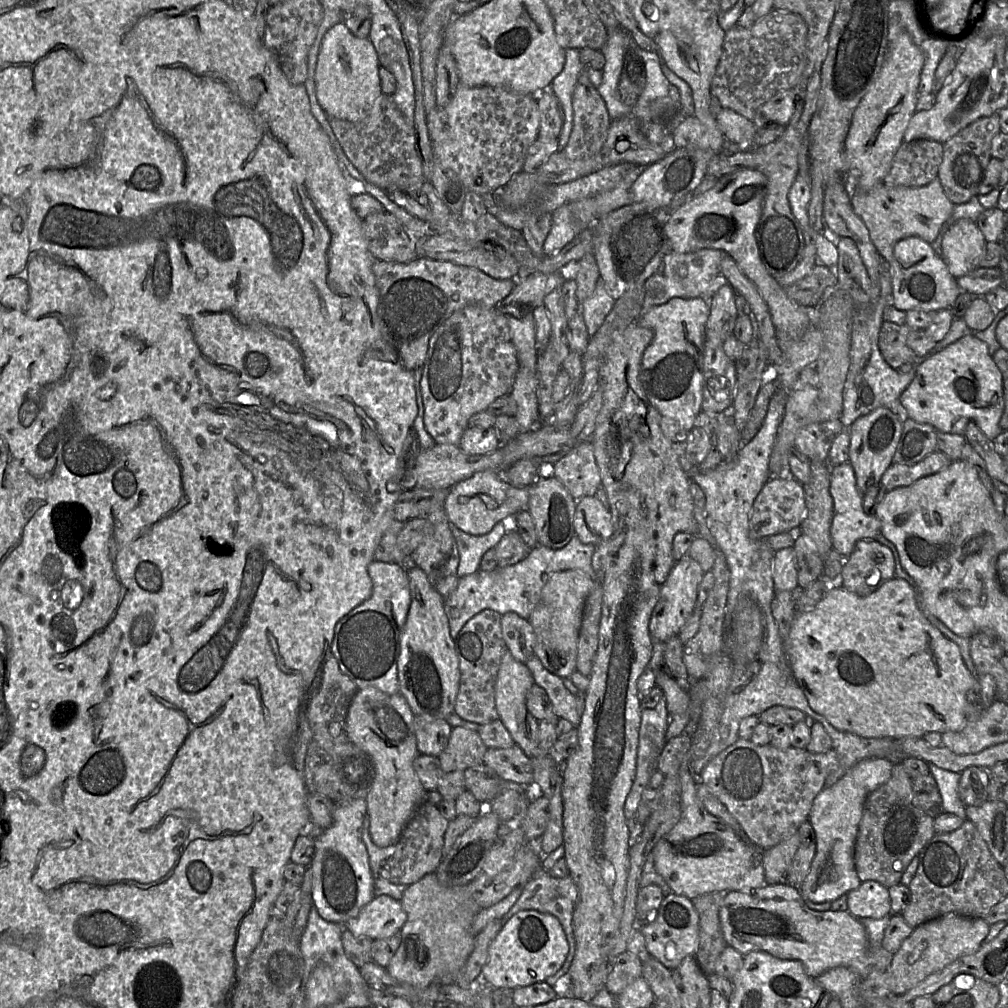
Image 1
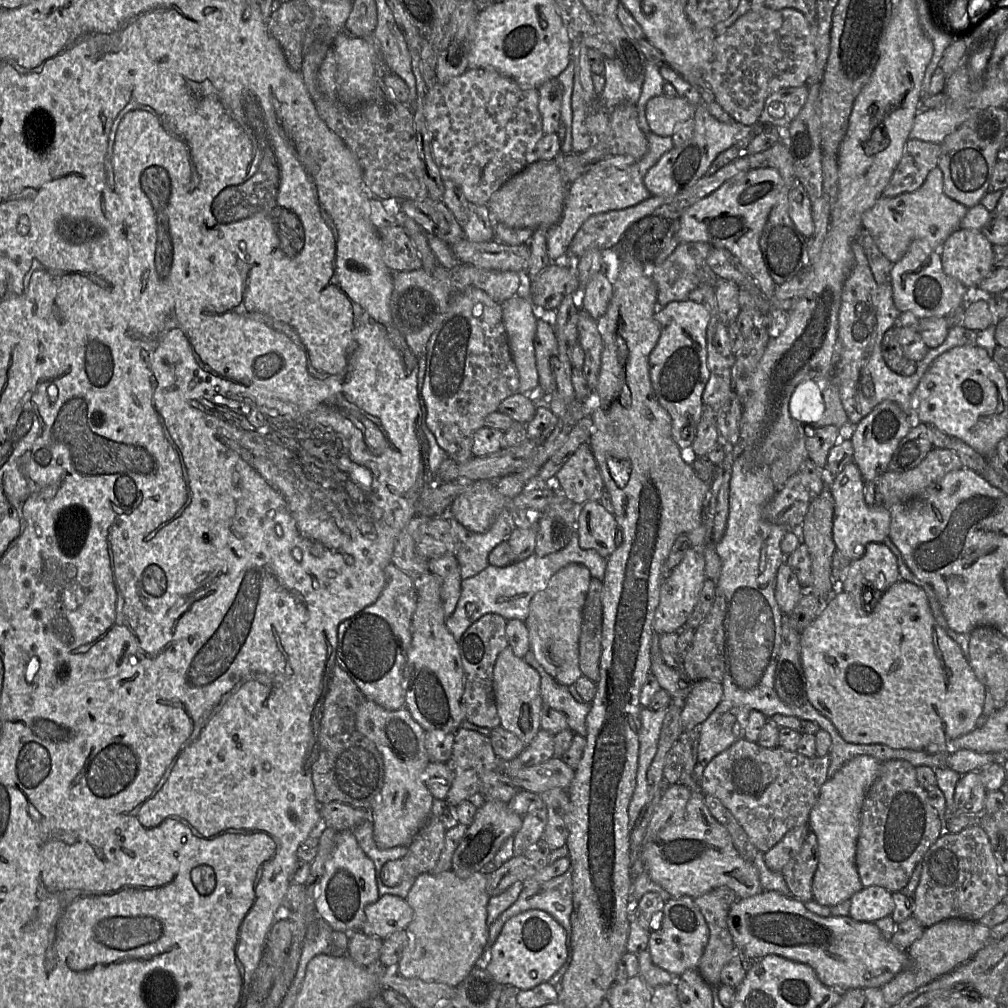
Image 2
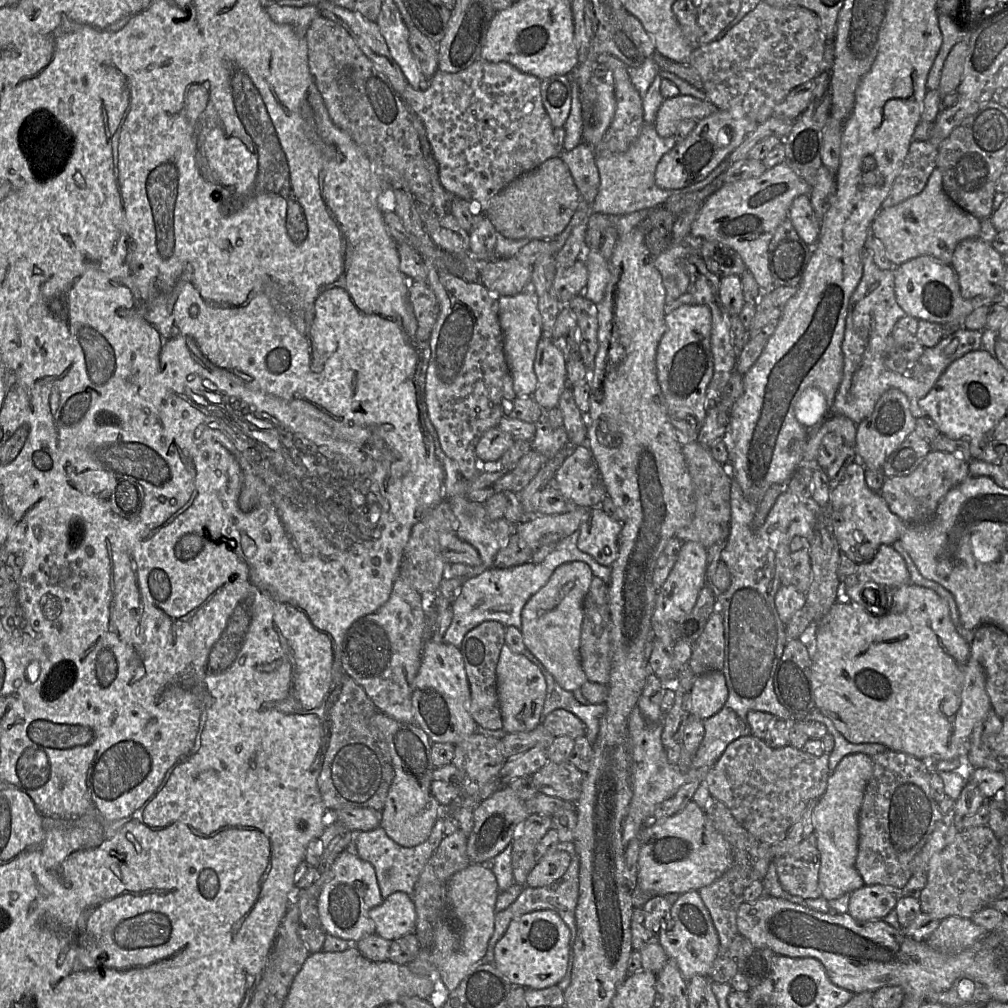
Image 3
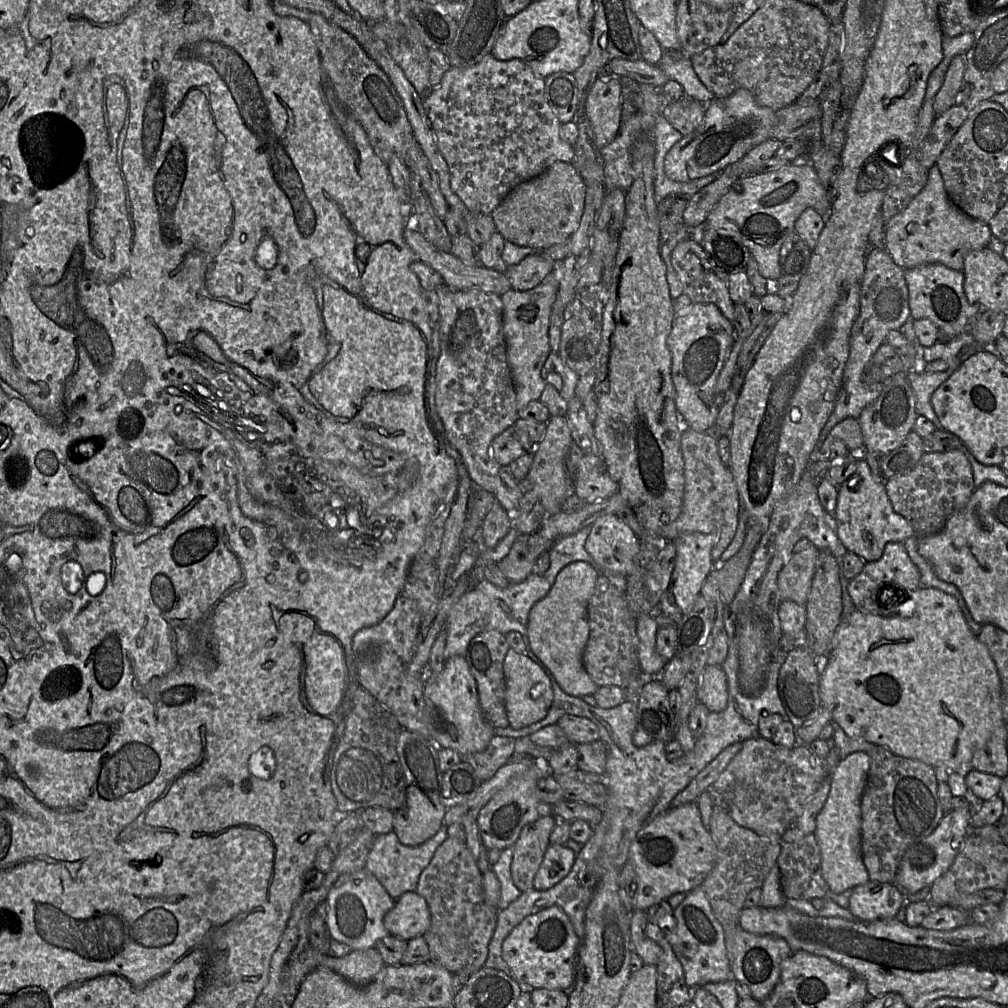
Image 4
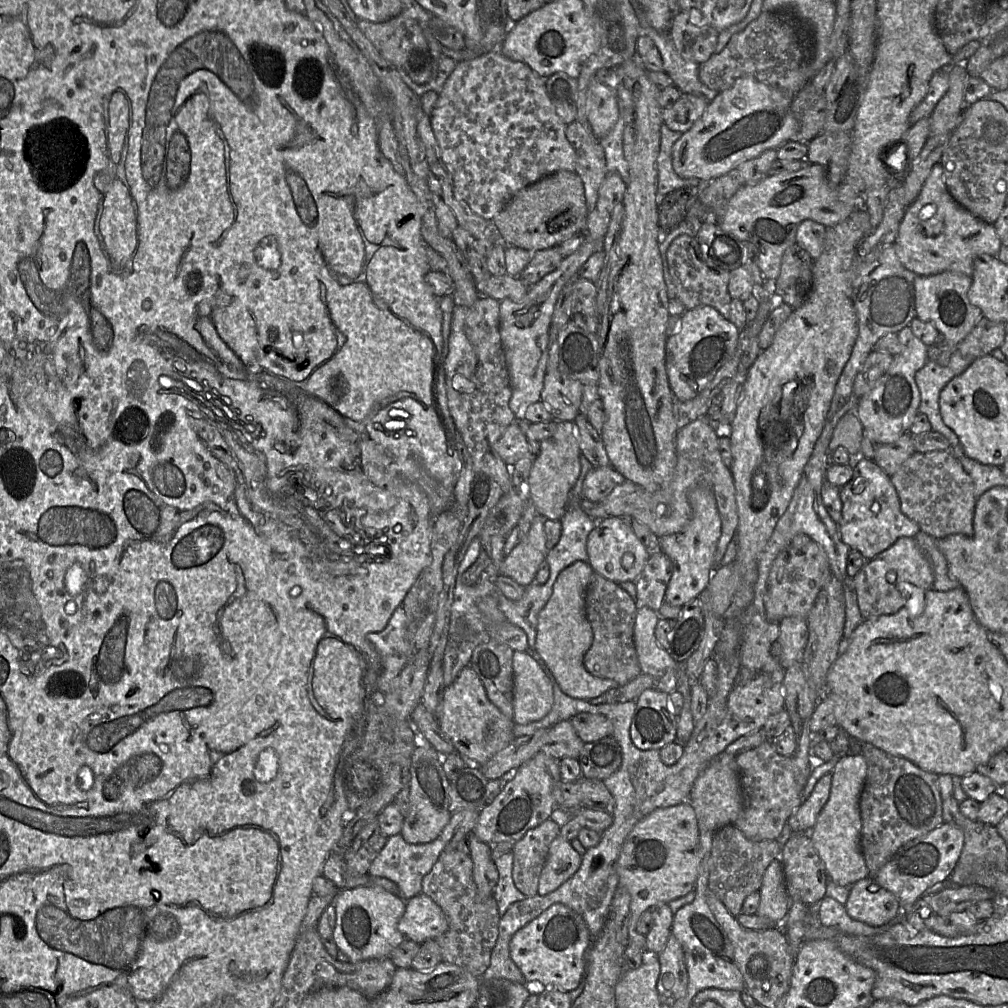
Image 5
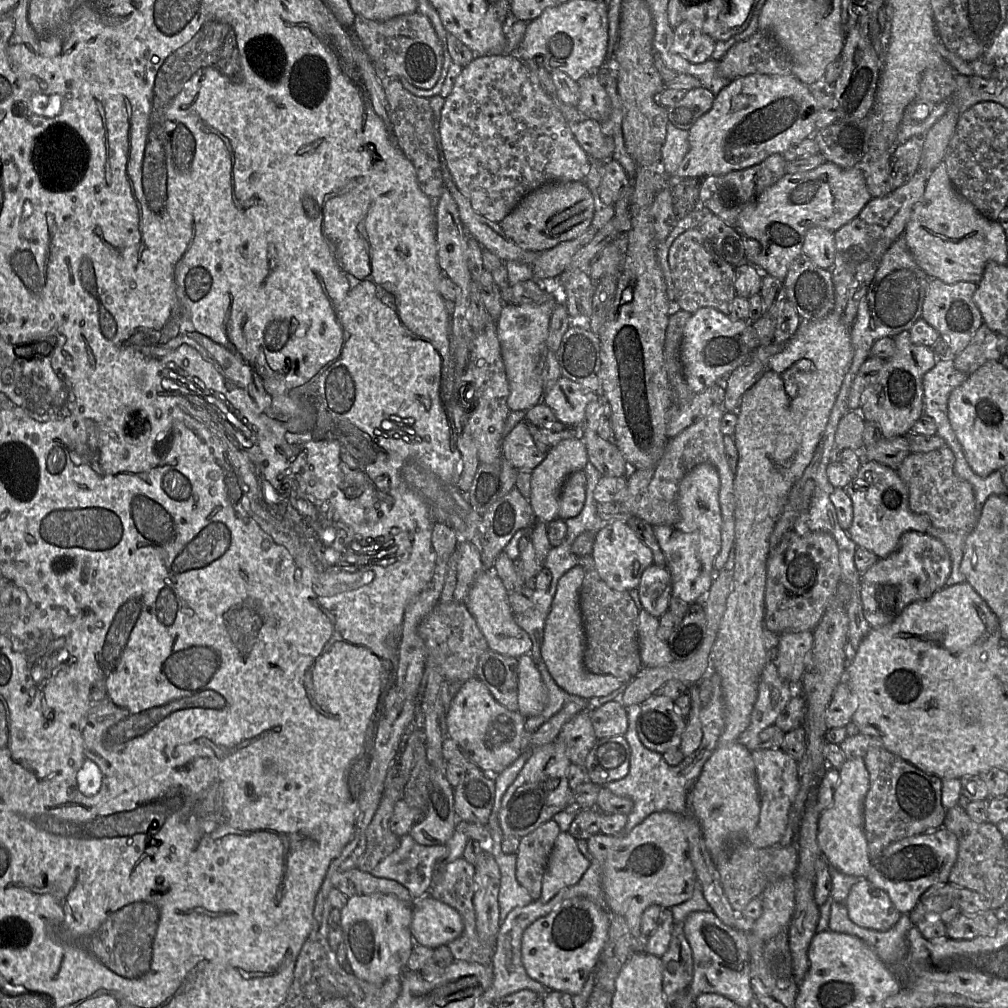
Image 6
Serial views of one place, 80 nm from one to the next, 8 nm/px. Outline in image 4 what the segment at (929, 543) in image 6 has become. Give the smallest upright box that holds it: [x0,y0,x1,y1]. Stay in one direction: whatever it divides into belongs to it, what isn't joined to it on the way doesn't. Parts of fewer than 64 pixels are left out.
[848,542,921,613]

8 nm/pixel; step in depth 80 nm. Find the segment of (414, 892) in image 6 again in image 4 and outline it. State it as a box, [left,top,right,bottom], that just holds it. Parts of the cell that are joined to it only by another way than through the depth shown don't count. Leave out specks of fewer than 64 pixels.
[366,823,447,900]

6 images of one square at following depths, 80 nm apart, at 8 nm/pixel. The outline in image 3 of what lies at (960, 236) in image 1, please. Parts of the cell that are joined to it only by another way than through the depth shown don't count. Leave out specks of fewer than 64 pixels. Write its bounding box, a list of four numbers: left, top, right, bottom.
[950,238,1006,300]

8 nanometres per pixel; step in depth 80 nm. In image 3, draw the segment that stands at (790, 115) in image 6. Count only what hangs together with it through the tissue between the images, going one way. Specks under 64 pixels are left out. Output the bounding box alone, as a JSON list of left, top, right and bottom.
[655,110,759,190]

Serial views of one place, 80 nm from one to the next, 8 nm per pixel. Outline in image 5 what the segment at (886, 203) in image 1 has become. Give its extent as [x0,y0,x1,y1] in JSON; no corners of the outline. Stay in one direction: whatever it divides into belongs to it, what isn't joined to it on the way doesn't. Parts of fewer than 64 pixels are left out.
[893,162,1001,277]

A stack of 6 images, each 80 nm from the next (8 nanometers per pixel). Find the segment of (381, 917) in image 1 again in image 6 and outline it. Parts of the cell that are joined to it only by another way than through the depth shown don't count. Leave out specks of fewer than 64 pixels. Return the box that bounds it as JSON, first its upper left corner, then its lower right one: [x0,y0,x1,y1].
[410,895,464,949]

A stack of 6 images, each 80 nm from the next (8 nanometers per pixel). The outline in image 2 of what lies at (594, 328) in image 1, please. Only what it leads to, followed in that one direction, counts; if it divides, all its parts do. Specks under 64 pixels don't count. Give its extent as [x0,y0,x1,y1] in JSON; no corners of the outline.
[580,271,613,320]

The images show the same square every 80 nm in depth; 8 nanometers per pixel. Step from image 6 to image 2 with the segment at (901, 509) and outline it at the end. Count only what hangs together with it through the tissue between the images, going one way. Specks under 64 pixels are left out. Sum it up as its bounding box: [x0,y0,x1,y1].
[830,461,891,560]

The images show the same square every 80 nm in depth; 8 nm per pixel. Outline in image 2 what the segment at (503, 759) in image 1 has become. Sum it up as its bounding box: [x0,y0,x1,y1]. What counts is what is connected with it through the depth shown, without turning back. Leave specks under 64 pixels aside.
[501,757,575,794]

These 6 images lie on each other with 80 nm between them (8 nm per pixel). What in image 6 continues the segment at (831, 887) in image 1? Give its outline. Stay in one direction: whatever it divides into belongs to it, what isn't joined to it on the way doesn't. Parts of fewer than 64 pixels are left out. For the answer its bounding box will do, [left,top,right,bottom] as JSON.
[817,758,871,878]

